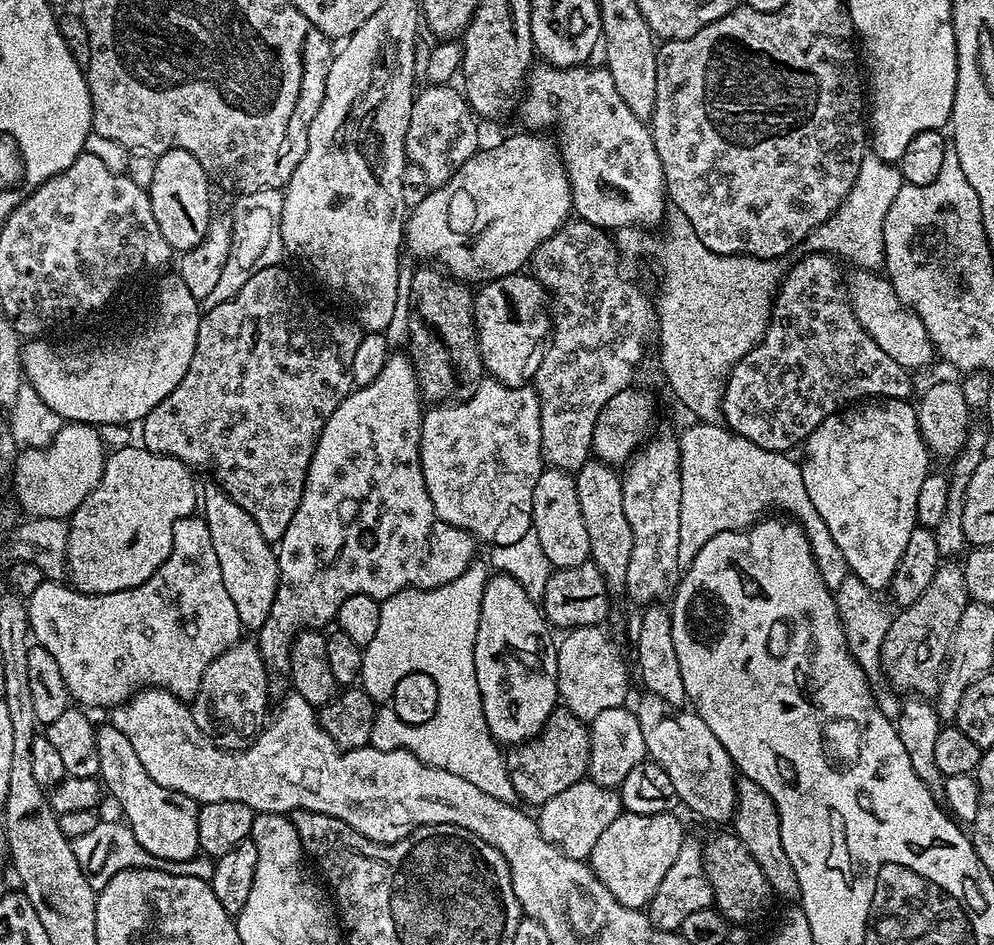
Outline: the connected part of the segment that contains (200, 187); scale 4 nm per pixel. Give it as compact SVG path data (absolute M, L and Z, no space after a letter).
M171 148L155 157L154 178L147 188L150 210L154 210L154 222L177 253L188 252L206 238L208 227L214 219L212 192L208 189L210 177L190 150Z

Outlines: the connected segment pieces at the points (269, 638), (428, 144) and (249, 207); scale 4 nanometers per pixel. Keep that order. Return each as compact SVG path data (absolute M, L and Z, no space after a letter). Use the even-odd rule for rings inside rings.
M392 354L388 356L381 366L380 372L372 381L353 387L352 391L348 393L348 397L338 406L338 410L334 410L334 414L330 414L316 443L316 449L306 474L302 498L298 502L298 510L294 510L294 518L290 518L290 526L286 526L286 534L282 534L282 538L278 542L278 551L276 552L278 574L280 575L278 590L274 594L274 602L270 606L264 625L258 630L262 662L270 674L287 673L288 651L292 648L292 639L296 636L298 629L320 630L323 629L323 624L331 625L336 619L342 602L346 602L348 596L366 594L370 598L382 602L407 588L437 588L458 578L458 574L465 572L469 564L477 559L478 541L476 537L466 530L458 530L454 526L442 522L442 518L438 518L438 514L434 510L434 502L430 502L430 494L426 490L426 478L422 478L422 466L420 465L420 427L424 417L420 404L422 405L422 397L411 359L407 355L395 356Z
M451 83L431 84L415 93L412 97L412 109L410 110L410 126L406 126L406 142L404 143L404 154L407 163L420 167L430 178L433 186L439 186L450 182L450 178L463 164L471 158L475 152L479 152L482 147L480 141L480 128L477 117L468 104L468 99L464 96L459 87L454 88Z
M240 194L235 197L236 205L233 206L232 217L230 217L232 226L230 254L226 258L226 266L222 266L222 278L218 278L218 283L214 285L214 290L210 290L210 294L202 301L205 309L213 308L230 298L234 298L236 291L240 289L241 284L249 276L258 274L258 270L263 268L273 267L274 260L272 260L272 255L275 254L276 248L278 252L278 236L273 231L274 217L278 212L278 204L275 199L272 201L270 197L271 195L268 194ZM252 224L256 228L261 228L260 240L256 237Z

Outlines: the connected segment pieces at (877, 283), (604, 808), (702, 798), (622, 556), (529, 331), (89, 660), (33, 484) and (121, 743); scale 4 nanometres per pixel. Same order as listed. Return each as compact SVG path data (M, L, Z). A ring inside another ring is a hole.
M856 270L853 273L846 280L846 295L862 330L866 330L866 334L870 334L870 338L874 338L874 342L878 342L878 346L882 346L882 350L886 350L886 354L898 362L898 366L909 370L926 367L934 359L934 349L918 314L899 300L887 275L872 270Z
M582 779L562 794L554 794L546 803L539 805L538 823L542 838L556 848L561 848L570 858L587 861L588 856L598 843L598 838L620 816L620 793L615 788L598 786L590 779Z
M646 692L634 706L646 743L647 757L669 775L680 804L696 815L722 826L735 816L738 770L710 726L695 712L669 712L664 700Z
M590 458L574 473L578 486L578 506L590 538L590 560L598 566L609 593L623 593L626 589L626 569L630 567L630 550L634 550L634 534L626 522L622 507L622 476L615 467Z
M515 272L509 276L481 283L475 289L472 317L476 319L476 340L480 344L480 357L484 363L485 373L491 379L502 382L511 388L522 388L535 381L542 349L550 336L549 312L550 308L546 303L544 287L531 274Z
M196 514L182 518L176 523L172 549L166 558L166 562L162 562L162 566L158 566L158 570L154 570L154 574L150 574L150 578L146 578L146 582L142 582L142 586L134 586L130 590L118 590L117 592L90 596L86 592L76 591L75 588L67 583L44 579L38 586L38 590L34 590L34 594L30 594L26 598L26 603L31 639L37 645L48 650L51 657L58 662L58 666L61 667L62 678L65 679L65 686L68 687L69 697L77 705L83 706L88 710L104 707L107 709L109 706L122 704L131 698L134 690L139 690L143 687L164 688L166 691L174 693L178 699L191 702L196 699L196 691L202 682L202 674L206 674L206 666L210 666L210 662L214 658L218 658L218 654L225 652L231 644L236 643L242 636L238 610L234 610L234 602L230 598L230 594L226 594L226 586L222 586L222 570L218 562L218 554L214 554L214 542L210 542L208 524Z
M65 423L44 447L25 447L14 461L16 473L12 484L16 487L15 503L28 511L29 517L45 516L63 520L71 517L79 504L93 492L104 473L105 441L90 424Z
M104 722L104 725L101 723L96 729L100 759L99 779L107 795L109 792L120 803L120 808L124 811L123 819L131 825L139 845L148 851L156 862L169 860L172 863L169 865L180 866L183 860L194 859L200 852L196 801L181 792L166 790L166 786L158 786L158 782L154 782L154 778L146 774L142 762L138 762L138 754L134 754L130 741L125 736L119 737L118 745L112 744L112 736L116 735L116 728L110 722Z

